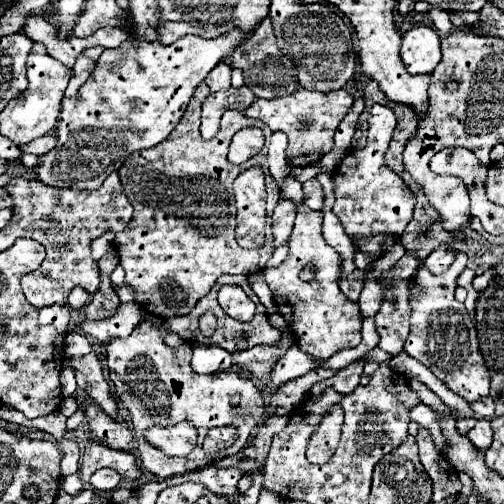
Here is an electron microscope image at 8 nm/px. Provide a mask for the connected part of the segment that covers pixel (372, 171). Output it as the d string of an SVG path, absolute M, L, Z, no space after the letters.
M376 143L368 145L368 153L348 153L338 169L334 171L334 215L344 225L344 231L352 239L368 239L372 235L396 235L400 237L406 229L406 225L412 221L412 209L416 205L414 193L408 189L408 185L388 169L384 161L384 149Z

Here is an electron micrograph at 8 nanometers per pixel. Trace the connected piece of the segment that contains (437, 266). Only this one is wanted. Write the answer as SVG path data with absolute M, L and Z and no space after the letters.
M438 247L426 257L424 265L430 269L430 273L440 275L452 265L452 261L454 261L454 251L448 249L448 247Z

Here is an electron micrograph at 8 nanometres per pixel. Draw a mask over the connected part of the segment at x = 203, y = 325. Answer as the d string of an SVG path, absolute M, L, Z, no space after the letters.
M204 313L199 320L199 329L206 332L207 336L211 336L216 330L216 318L212 313Z

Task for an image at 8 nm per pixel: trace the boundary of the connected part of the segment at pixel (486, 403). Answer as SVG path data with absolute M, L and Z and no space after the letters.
M484 397L484 399L480 399L480 401L474 401L474 403L470 403L470 407L472 407L472 411L474 411L474 415L478 417L478 419L492 419L494 417L494 405L492 405L492 399L490 397Z

